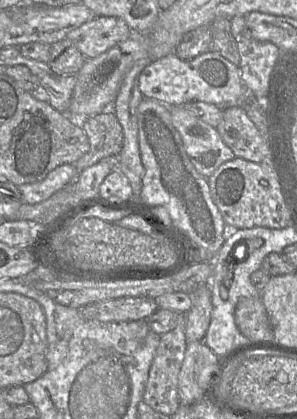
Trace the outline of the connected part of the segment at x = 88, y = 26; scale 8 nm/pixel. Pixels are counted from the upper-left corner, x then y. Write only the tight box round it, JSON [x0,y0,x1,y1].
[70,16,133,58]

